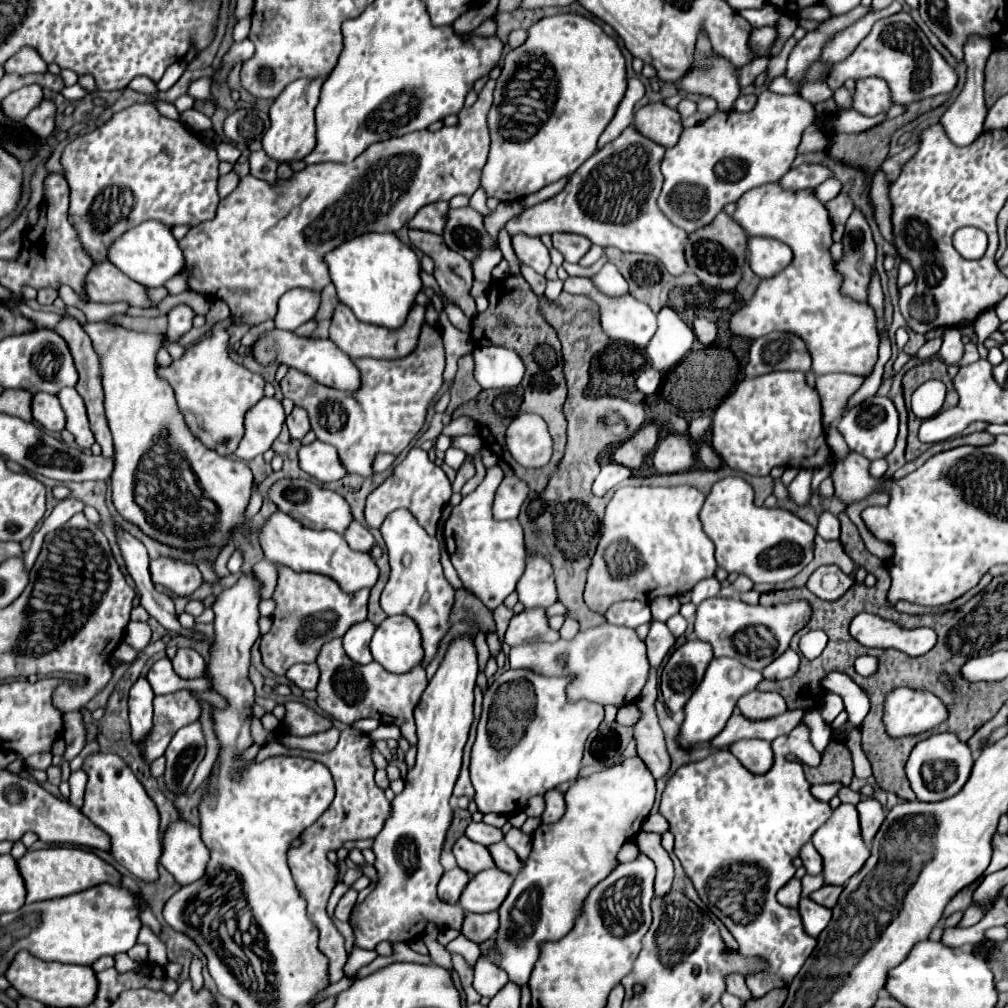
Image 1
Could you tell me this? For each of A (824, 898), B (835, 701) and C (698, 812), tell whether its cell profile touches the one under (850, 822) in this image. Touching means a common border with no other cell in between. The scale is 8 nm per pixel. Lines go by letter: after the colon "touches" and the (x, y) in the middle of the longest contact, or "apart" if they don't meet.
A: touches (833, 884)
B: apart
C: touches (821, 825)

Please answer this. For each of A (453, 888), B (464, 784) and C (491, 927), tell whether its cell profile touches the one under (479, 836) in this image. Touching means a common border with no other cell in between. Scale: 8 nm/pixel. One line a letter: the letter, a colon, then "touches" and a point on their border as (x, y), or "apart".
A: apart
B: apart
C: apart

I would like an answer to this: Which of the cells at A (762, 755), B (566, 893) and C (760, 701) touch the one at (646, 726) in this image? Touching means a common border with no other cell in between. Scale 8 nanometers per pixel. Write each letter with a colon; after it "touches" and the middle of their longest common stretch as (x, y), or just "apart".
A: apart
B: touches (646, 767)
C: apart

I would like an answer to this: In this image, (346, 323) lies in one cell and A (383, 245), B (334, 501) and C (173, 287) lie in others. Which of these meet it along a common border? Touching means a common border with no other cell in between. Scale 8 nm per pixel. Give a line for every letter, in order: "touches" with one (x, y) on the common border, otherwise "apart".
A: touches (375, 323)
B: apart
C: apart

